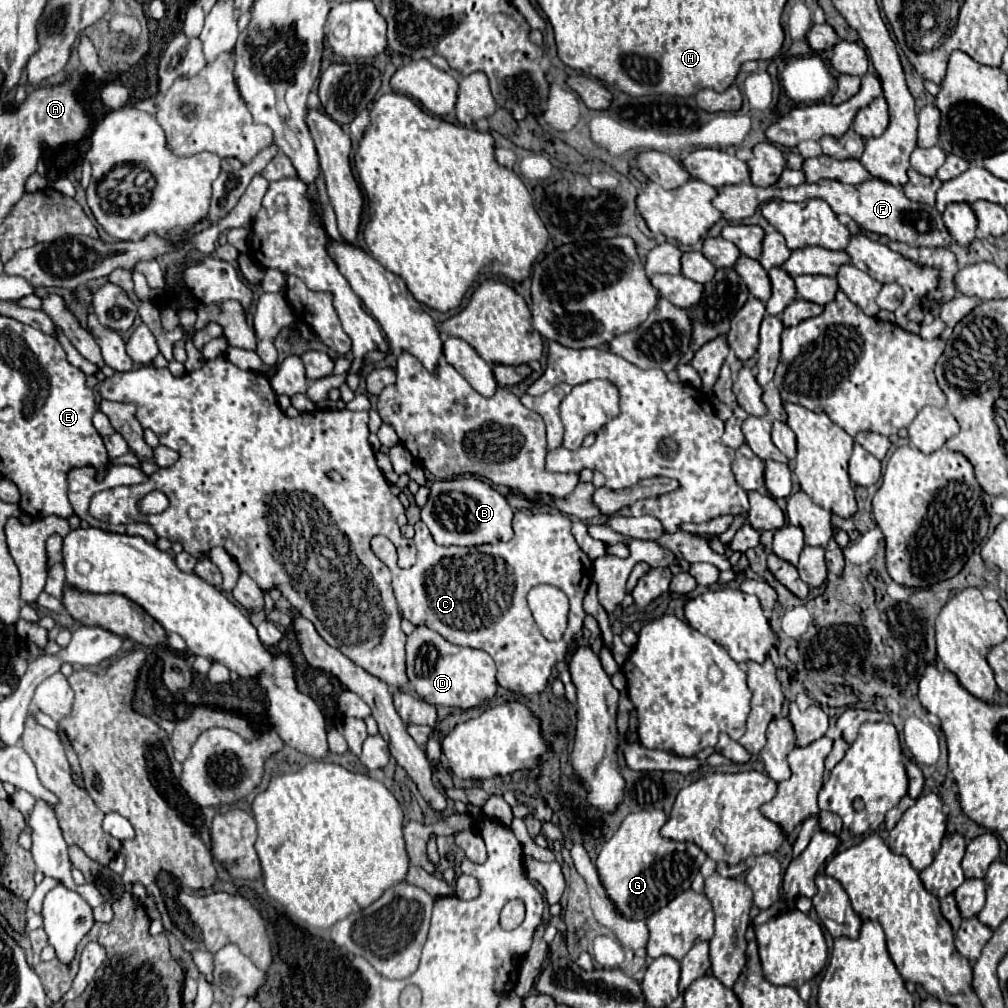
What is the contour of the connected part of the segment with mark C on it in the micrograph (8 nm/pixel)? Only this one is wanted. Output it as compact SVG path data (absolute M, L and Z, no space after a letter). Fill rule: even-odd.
M516 510L512 528L514 528L514 540L506 544L482 544L472 548L460 548L460 546L438 546L432 540L432 534L428 532L428 526L424 522L414 524L416 536L414 544L418 548L416 564L408 570L392 572L392 586L398 600L398 606L402 610L402 616L410 620L412 624L424 624L430 630L444 636L448 642L458 646L470 646L486 650L496 666L498 666L498 684L506 690L520 692L520 694L538 694L546 688L548 678L552 674L552 668L558 662L564 660L570 652L570 648L582 638L582 620L586 612L582 610L582 598L590 586L592 580L592 560L582 552L582 548L576 544L572 532L570 532L570 518L562 512L524 512ZM466 558L466 572L464 572L464 588L462 588L462 564ZM536 584L550 584L560 588L570 598L570 620L566 634L563 634L561 642L548 642L536 628L536 622L528 610L526 594Z

